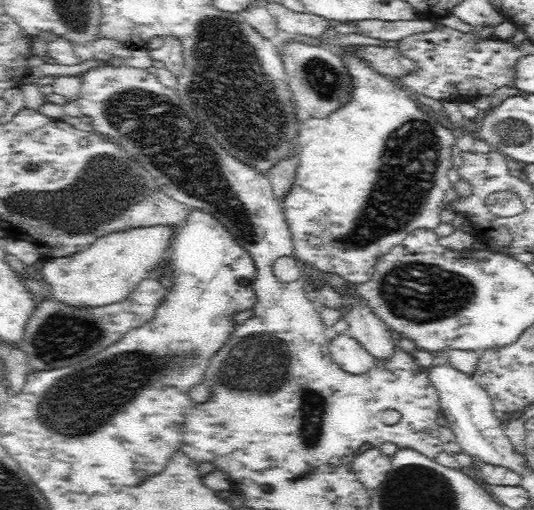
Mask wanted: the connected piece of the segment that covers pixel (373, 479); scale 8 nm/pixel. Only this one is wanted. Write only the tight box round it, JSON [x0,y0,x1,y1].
[349,446,393,489]

